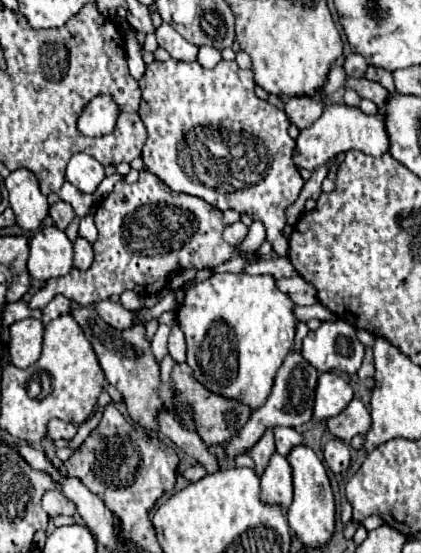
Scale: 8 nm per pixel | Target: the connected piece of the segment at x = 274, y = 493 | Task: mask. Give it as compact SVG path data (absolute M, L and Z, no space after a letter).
M274 453L264 473L260 475L260 497L266 503L278 503L284 509L292 503L292 483L290 483L290 463L286 457Z

